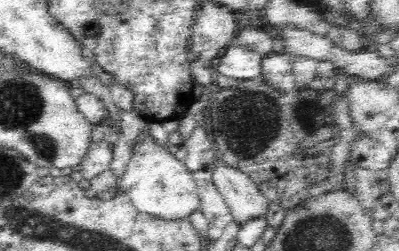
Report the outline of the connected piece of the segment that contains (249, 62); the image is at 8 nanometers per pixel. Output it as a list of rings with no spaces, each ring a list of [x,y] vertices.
[[[231,44],[221,56],[217,72],[235,80],[253,80],[262,74],[263,57],[261,53],[243,45]]]

